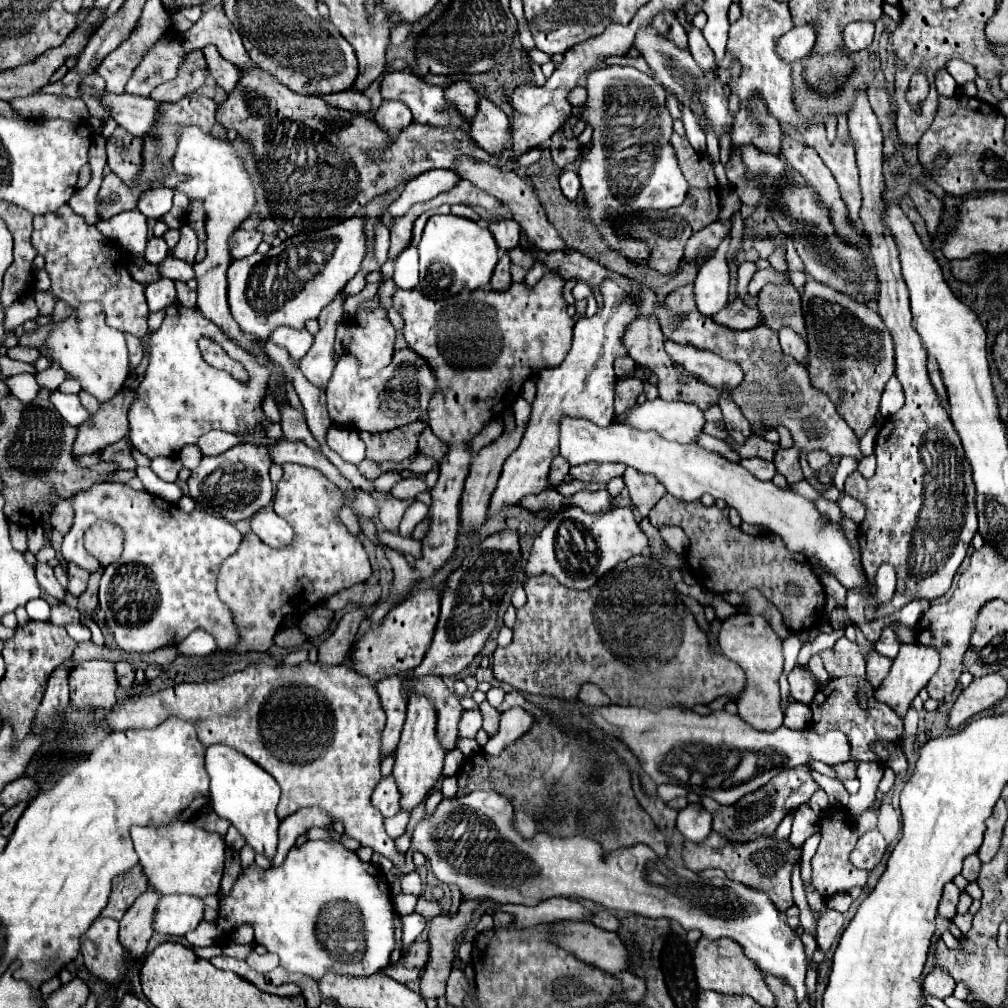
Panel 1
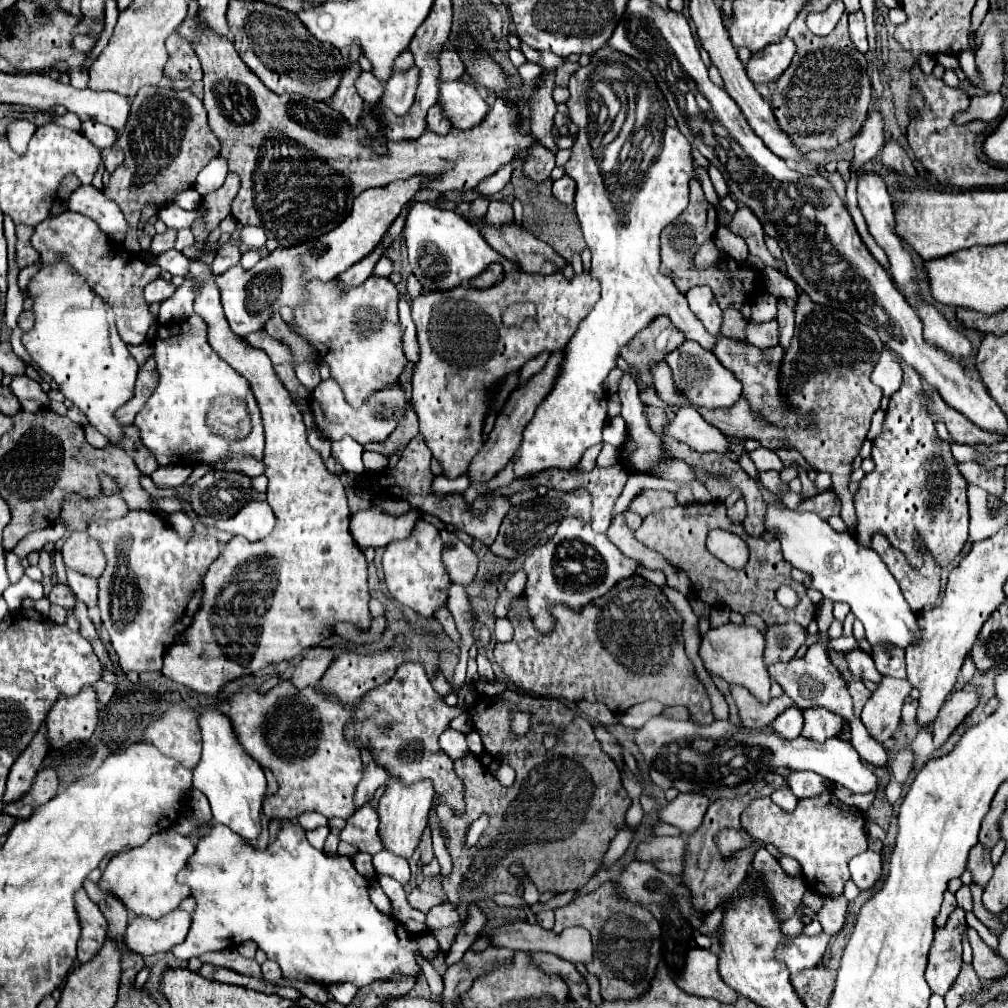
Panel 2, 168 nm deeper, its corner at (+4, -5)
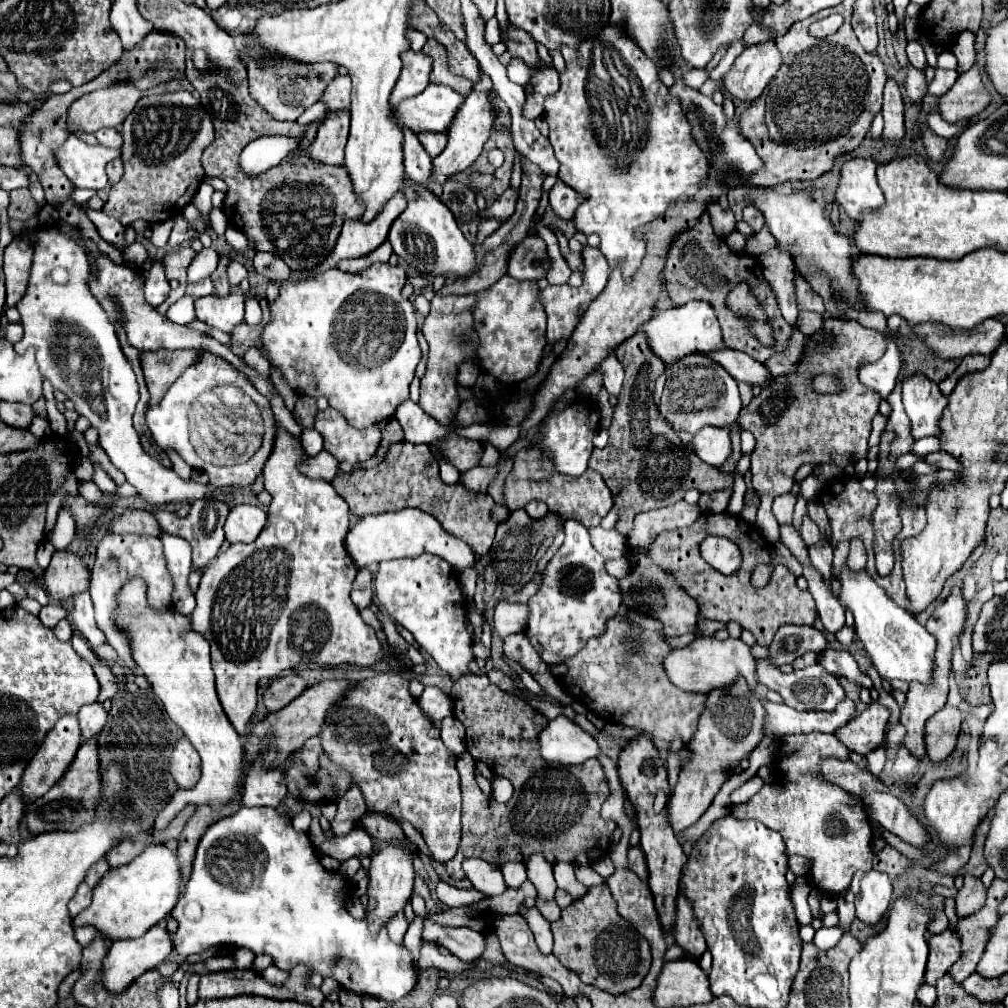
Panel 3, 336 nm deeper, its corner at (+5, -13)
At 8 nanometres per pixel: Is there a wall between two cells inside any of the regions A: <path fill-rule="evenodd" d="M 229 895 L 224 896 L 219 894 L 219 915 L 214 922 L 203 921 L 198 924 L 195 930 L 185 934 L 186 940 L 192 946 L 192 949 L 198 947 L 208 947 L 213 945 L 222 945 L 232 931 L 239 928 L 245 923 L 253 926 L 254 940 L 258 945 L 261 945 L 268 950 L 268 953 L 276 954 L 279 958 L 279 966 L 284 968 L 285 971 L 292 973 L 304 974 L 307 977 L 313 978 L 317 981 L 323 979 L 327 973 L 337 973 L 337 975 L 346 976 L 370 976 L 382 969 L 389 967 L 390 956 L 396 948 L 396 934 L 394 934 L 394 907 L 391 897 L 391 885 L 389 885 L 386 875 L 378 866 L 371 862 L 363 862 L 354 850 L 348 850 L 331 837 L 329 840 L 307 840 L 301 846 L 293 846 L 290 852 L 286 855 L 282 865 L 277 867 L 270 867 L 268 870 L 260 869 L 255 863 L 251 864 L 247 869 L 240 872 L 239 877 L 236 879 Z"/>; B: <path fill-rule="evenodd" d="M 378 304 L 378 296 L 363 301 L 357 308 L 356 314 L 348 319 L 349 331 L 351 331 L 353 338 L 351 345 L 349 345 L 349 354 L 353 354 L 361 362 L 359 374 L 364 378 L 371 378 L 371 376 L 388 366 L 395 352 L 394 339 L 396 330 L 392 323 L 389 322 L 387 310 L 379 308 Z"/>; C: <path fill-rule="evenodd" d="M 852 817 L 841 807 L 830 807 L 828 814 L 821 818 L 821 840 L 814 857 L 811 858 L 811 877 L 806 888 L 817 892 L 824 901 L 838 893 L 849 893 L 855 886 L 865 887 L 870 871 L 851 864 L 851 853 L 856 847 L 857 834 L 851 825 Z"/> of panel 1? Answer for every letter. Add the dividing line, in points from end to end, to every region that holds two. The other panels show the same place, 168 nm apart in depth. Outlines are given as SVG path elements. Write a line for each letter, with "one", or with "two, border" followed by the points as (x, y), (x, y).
A: one
B: one
C: one

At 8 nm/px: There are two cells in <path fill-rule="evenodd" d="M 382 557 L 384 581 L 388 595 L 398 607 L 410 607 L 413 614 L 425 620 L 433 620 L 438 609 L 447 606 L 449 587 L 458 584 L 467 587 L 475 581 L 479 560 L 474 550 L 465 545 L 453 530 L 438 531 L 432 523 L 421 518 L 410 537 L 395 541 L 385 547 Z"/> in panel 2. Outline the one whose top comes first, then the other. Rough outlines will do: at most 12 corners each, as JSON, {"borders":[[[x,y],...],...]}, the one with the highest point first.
{"borders":[[[421,518],[385,547],[388,595],[433,620],[450,577],[441,532]],[[442,530],[451,584],[475,581],[479,560],[453,530]]]}

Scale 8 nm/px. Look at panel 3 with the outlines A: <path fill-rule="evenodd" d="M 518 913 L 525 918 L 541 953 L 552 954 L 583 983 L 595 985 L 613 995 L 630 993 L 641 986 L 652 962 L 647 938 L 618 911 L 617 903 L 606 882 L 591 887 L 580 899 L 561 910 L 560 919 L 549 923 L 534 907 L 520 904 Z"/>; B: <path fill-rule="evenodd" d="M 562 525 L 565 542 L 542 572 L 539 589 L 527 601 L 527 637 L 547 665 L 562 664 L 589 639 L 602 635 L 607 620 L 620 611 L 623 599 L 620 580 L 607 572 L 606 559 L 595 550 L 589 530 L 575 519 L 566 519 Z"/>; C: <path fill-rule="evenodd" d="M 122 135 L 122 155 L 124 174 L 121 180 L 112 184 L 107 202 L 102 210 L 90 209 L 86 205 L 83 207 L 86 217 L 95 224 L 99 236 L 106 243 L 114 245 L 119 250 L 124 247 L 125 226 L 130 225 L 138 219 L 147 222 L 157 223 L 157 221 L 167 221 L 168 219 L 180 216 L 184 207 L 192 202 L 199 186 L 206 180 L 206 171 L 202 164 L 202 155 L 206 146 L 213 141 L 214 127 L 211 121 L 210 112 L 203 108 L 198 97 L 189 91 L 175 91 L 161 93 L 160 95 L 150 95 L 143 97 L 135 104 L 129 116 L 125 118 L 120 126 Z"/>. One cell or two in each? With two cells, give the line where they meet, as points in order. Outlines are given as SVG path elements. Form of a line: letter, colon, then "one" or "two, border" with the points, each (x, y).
A: two, border (550, 923), (549, 927), (553, 938), (552, 953)
B: one
C: two, border (102, 209), (104, 212), (114, 216), (124, 226)

